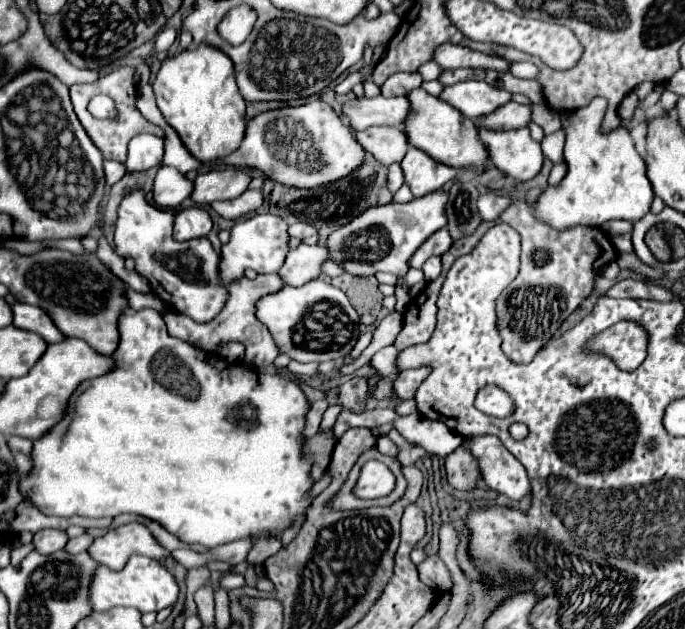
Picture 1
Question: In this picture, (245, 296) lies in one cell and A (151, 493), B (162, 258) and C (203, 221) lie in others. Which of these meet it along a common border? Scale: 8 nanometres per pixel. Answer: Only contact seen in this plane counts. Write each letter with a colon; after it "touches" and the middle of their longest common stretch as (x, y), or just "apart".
A: touches (193, 344)
B: touches (202, 322)
C: apart

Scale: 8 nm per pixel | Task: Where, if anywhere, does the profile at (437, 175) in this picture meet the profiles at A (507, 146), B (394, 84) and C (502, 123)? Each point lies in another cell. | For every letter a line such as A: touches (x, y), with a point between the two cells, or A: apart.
A: apart
B: apart
C: apart

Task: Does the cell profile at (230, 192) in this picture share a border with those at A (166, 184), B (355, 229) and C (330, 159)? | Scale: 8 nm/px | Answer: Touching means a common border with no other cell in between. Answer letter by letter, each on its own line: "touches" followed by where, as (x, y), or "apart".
A: touches (192, 189)
B: apart
C: touches (236, 167)

